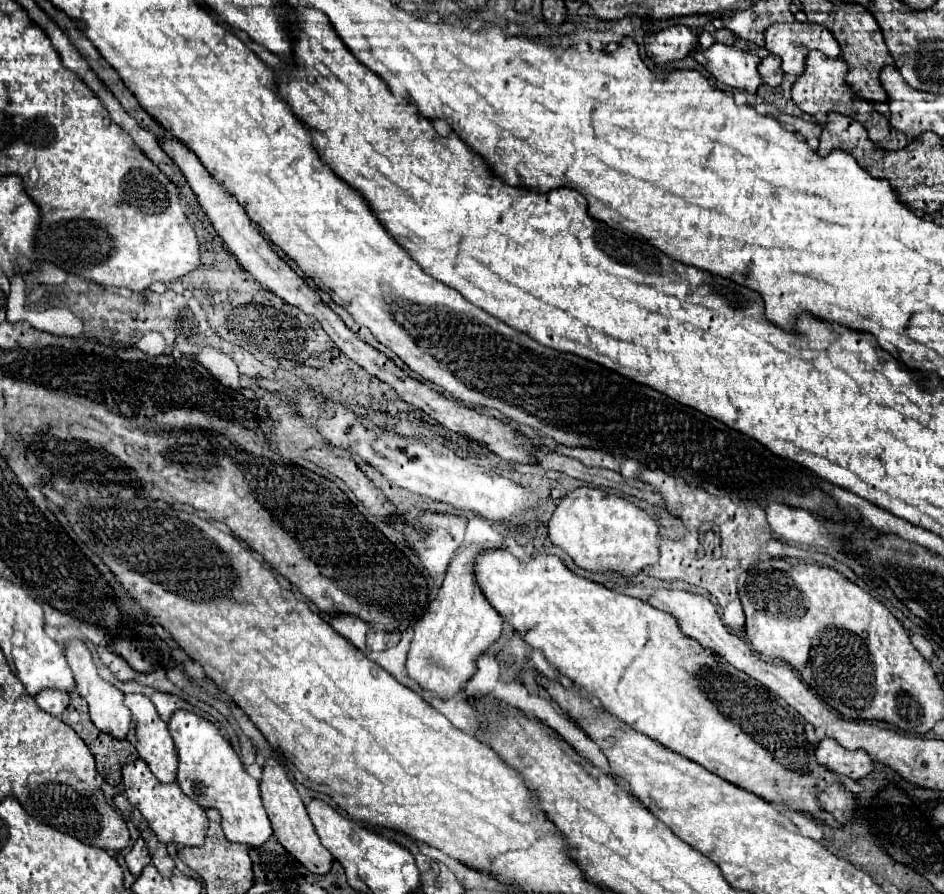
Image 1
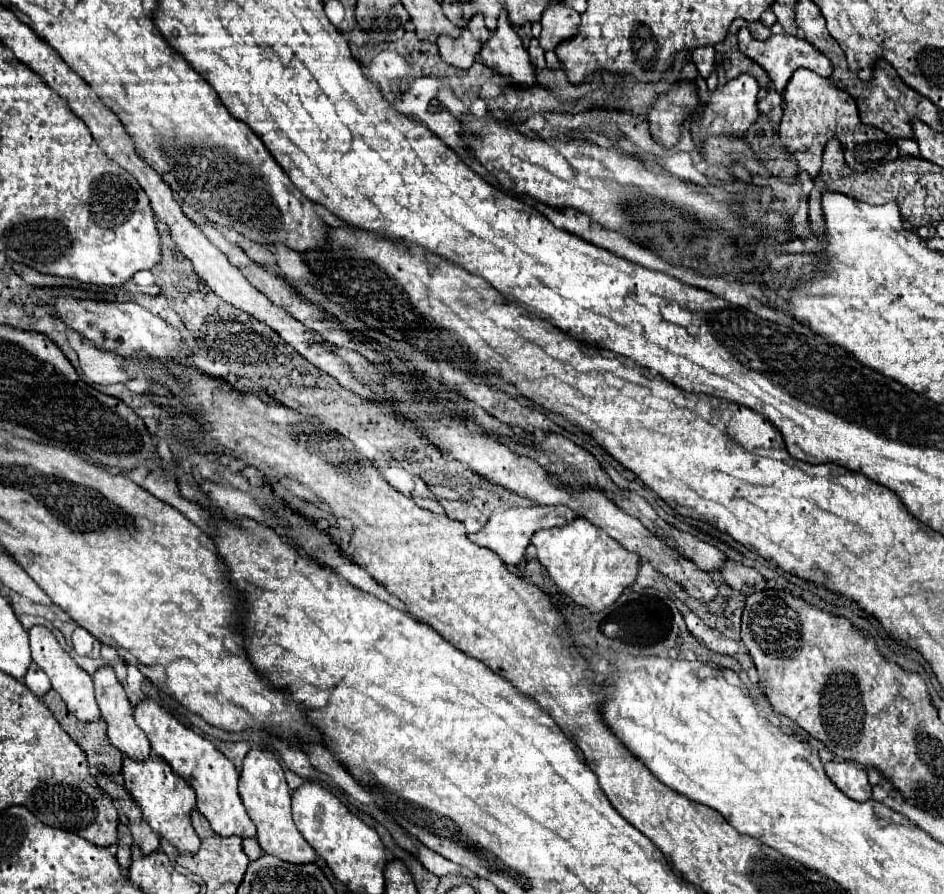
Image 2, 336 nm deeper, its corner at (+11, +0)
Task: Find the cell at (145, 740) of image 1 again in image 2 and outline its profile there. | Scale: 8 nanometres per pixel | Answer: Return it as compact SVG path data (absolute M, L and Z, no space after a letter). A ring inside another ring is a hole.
M103 666L99 668L95 674L93 674L93 682L95 682L95 694L97 694L97 704L101 708L101 716L105 718L107 722L107 734L109 734L109 740L115 748L119 748L125 756L129 756L131 760L147 760L151 756L151 744L145 736L145 732L137 726L135 718L133 718L133 706L129 704L127 700L127 694L121 686L121 682L117 680L113 668L109 666Z

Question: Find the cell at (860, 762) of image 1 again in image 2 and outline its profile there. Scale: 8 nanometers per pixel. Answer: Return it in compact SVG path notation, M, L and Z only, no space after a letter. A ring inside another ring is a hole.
M849 760L843 762L825 762L825 772L831 782L849 798L863 802L871 796L871 786L867 780L865 770Z

